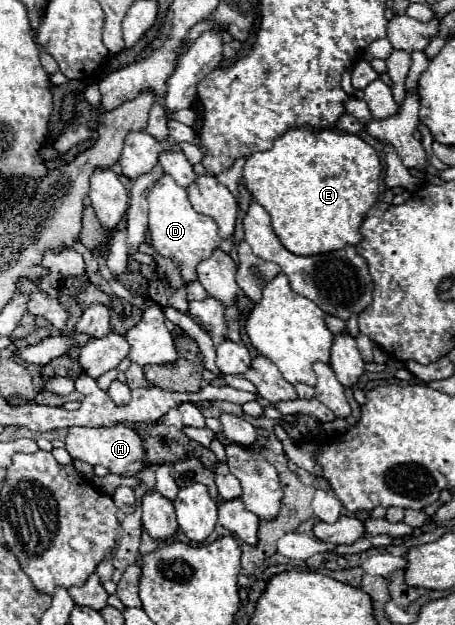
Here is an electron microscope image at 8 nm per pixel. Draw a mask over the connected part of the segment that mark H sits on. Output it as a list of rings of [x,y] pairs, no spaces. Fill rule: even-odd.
[[[117,424],[113,428],[73,426],[73,428],[69,428],[69,434],[65,436],[65,450],[73,458],[79,458],[91,466],[101,464],[101,466],[109,468],[109,472],[115,472],[115,474],[131,474],[133,476],[145,468],[145,464],[143,464],[145,452],[141,446],[141,438],[127,424]]]

